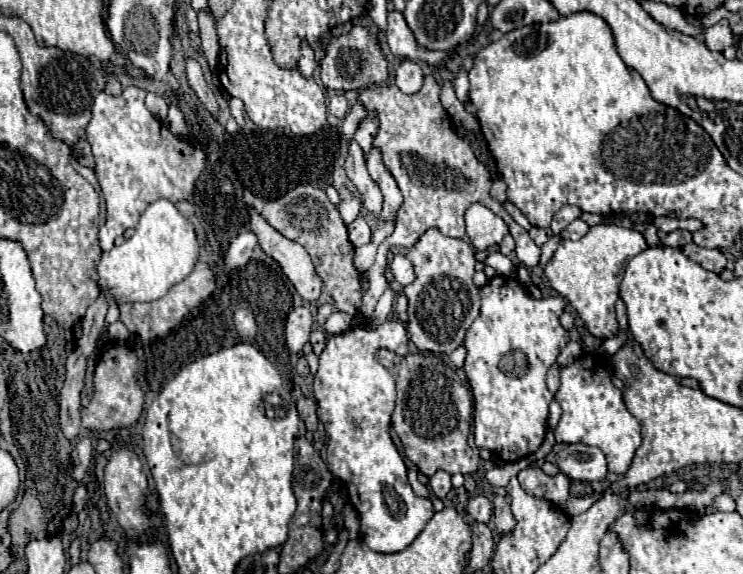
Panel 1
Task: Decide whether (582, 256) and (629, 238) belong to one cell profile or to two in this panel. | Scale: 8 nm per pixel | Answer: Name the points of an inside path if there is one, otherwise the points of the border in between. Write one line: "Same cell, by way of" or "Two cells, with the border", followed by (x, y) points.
Same cell, by way of (608, 238)

